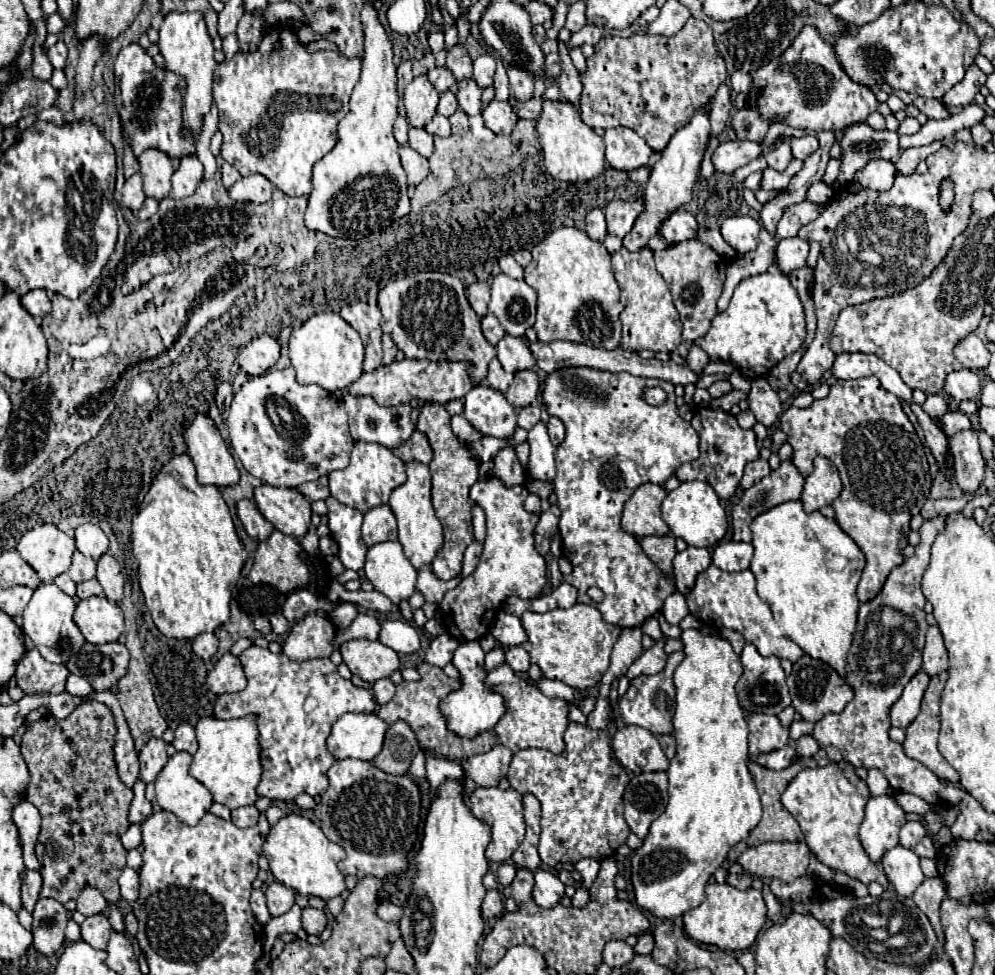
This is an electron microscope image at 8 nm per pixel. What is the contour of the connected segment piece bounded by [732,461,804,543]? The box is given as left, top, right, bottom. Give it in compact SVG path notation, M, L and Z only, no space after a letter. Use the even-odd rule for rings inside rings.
M782 461L782 465L772 471L772 475L760 479L754 487L742 493L738 505L732 511L732 539L750 543L752 519L784 501L800 499L804 477L794 467L792 461Z

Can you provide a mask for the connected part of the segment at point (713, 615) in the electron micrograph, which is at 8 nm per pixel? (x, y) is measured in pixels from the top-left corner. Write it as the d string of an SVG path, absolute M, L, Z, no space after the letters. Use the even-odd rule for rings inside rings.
M710 565L704 573L700 573L696 577L696 583L692 587L694 591L690 591L686 595L690 613L694 617L698 617L698 621L702 621L704 625L716 625L716 627L728 627L734 629L738 633L744 635L744 639L748 643L754 643L758 647L758 651L768 657L768 655L776 655L776 657L784 657L790 659L792 663L798 661L804 651L788 637L774 637L772 635L772 611L770 607L756 595L756 585L754 585L754 575L750 569L740 571L740 573L726 573L722 569L718 569L716 565ZM692 595L694 595L694 603L692 603Z

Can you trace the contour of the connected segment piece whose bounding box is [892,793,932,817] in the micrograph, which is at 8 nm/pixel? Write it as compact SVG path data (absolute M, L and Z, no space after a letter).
M892 793L894 801L906 811L906 813L918 813L918 815L926 815L932 811L932 805L926 803L924 799L916 797L916 795L910 795L910 793Z

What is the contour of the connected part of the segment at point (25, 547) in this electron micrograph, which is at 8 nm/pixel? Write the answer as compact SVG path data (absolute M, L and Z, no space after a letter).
M46 523L24 533L16 551L38 573L40 581L48 583L70 569L76 545L74 539L62 533L56 525Z

